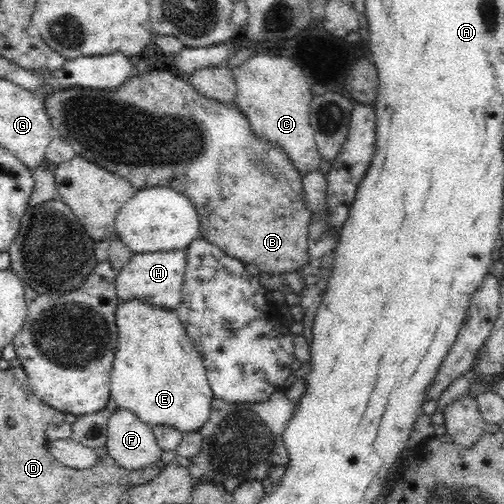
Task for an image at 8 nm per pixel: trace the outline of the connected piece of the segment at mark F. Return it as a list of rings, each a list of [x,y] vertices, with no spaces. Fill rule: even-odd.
[[[116,407],[107,422],[107,452],[127,470],[140,470],[160,463],[163,451],[153,426],[144,423],[136,413]]]

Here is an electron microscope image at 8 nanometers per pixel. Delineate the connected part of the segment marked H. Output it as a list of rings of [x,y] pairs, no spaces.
[[[186,249],[134,253],[130,260],[117,272],[115,283],[118,300],[142,297],[146,301],[152,301],[152,304],[175,310],[181,301],[185,272]]]

